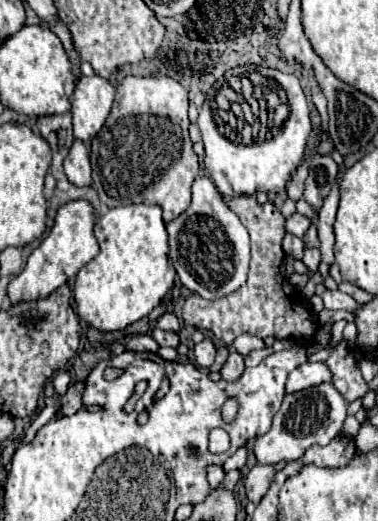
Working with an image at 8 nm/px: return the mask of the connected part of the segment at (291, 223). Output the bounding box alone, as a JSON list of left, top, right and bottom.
[286,213,316,237]

